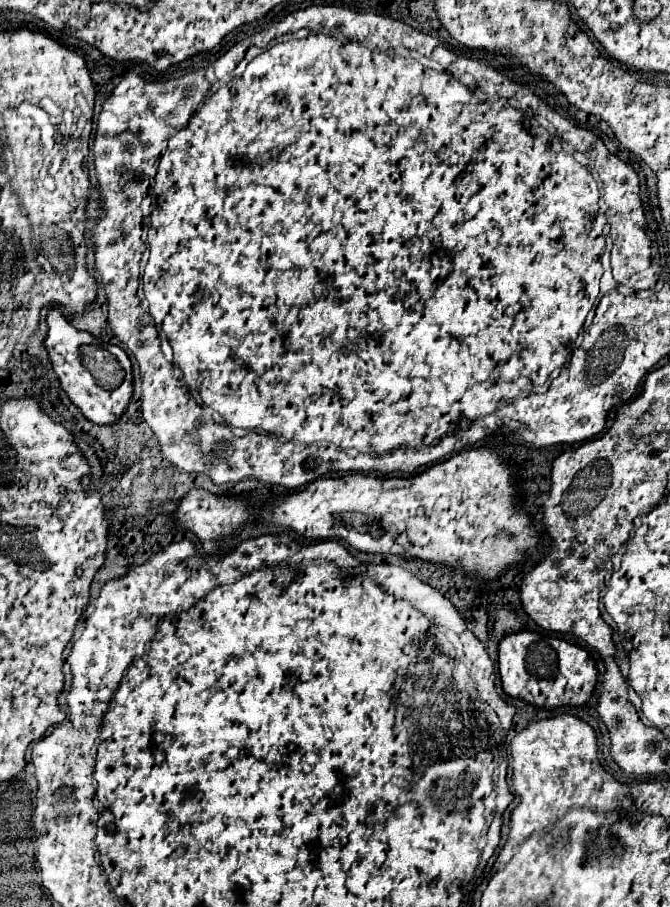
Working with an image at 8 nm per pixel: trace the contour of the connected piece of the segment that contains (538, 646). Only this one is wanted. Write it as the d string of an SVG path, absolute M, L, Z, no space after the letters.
M520 630L504 636L498 644L498 670L502 676L502 688L508 696L522 698L534 706L558 708L558 706L582 706L596 686L596 664L586 650L560 638L546 638L538 632Z

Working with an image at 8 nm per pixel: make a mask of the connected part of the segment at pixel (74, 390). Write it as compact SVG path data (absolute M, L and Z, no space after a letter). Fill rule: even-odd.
M50 310L48 312L48 336L46 336L46 350L50 354L50 362L54 366L54 372L60 380L62 390L68 394L68 398L80 408L80 412L84 414L84 418L88 418L92 424L104 426L104 424L116 424L118 418L122 418L122 414L128 408L128 402L132 400L132 390L134 384L124 382L124 388L116 388L116 390L104 390L96 384L94 376L84 368L82 358L80 358L80 348L84 344L98 344L94 336L90 336L88 332L80 332L76 330L58 310Z

